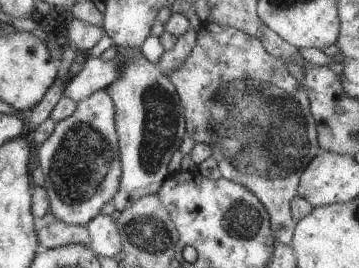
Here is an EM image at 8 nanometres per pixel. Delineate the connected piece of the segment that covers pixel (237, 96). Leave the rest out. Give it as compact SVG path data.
M211 21L201 25L199 35L195 40L190 54L178 64L176 69L170 71L166 76L174 87L175 93L182 105L184 111L184 128L187 137L191 138L195 143L202 143L210 148L210 156L217 163L217 168L222 178L241 184L258 199L258 202L261 202L261 205L266 209L275 243L288 246L292 240L295 224L293 218L290 216L289 202L296 196L298 179L301 177L302 171L305 170L307 164L311 162L314 156L320 152L316 142L315 124L310 116L308 99L302 90L302 85L296 83L295 78L287 72L283 61L270 56L269 52L261 45L261 42L257 38L252 38L238 29L220 26L218 23L212 23Z

